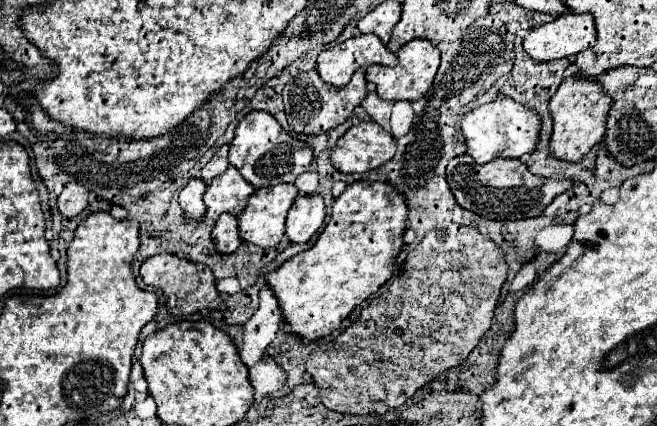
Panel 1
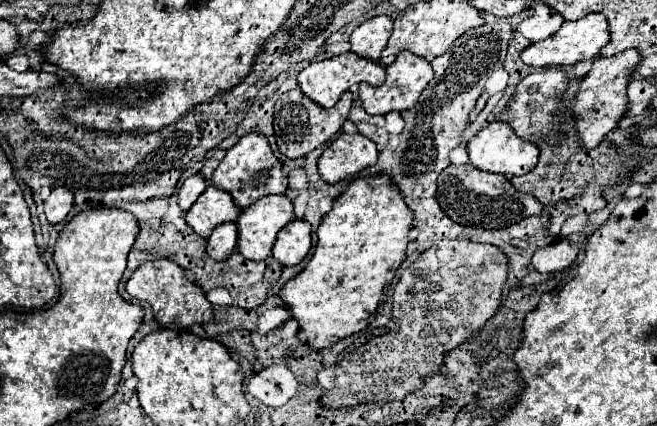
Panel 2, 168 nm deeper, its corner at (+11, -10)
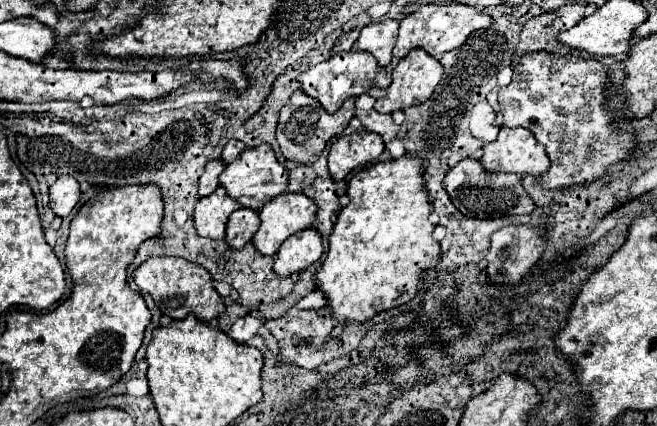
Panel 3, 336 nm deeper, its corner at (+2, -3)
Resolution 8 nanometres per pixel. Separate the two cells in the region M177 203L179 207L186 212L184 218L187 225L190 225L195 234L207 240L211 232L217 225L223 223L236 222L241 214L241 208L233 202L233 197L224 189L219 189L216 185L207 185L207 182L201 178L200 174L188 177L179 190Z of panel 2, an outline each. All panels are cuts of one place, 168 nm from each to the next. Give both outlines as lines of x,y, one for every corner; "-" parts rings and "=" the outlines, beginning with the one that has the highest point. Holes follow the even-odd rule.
200,174
188,177
179,190
179,197
177,199
179,207
184,212
188,211
207,187
207,182
201,178
=
209,185
191,205
184,216
195,234
207,240
217,225
236,222
241,208
233,202
233,197
216,185

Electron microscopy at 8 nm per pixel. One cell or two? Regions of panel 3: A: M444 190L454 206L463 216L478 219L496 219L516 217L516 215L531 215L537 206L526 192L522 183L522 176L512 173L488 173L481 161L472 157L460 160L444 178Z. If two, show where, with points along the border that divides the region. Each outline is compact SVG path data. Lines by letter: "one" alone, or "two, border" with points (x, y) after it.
A: one

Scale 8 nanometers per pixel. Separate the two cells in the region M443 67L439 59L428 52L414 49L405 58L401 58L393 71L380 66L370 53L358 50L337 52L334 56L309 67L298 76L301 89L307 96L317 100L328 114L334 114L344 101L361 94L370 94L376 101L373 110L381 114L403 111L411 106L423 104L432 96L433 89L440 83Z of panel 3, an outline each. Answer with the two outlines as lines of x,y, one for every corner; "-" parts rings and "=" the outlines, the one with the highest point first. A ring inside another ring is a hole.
414,49
405,58
401,58
391,73
390,86
388,88
371,88
367,93
376,101
373,110
381,114
403,111
411,106
423,104
432,96
433,89
440,83
443,76
443,67
439,59
433,58
428,52
421,49
=
350,50
337,52
328,60
309,67
298,76
298,82
307,96
317,100
317,103
320,103
328,114
334,114
341,108
344,101
366,94
371,88
388,88
392,80
389,69
380,66
370,53

